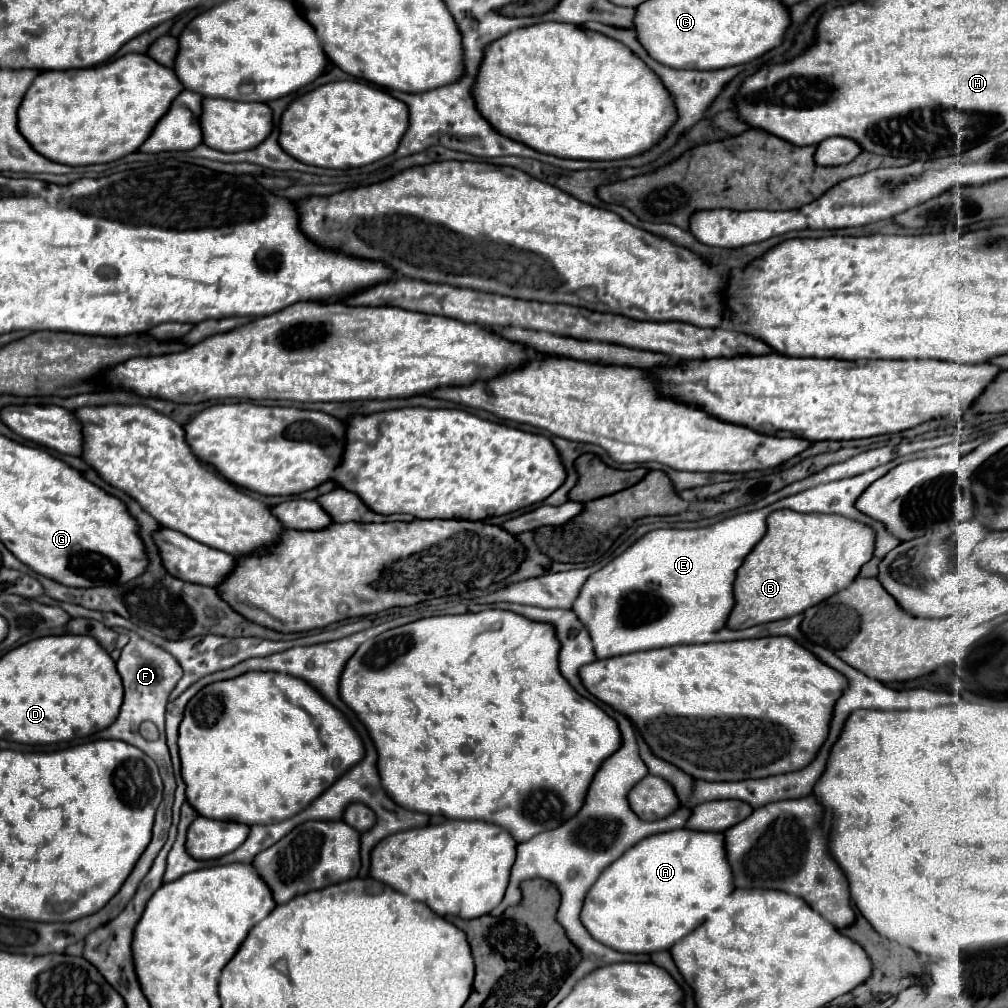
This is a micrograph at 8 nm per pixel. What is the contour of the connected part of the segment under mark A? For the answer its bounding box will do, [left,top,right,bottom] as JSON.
[581,828,733,954]

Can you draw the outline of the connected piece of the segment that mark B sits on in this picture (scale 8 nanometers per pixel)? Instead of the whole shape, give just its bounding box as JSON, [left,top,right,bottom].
[727,510,875,630]

